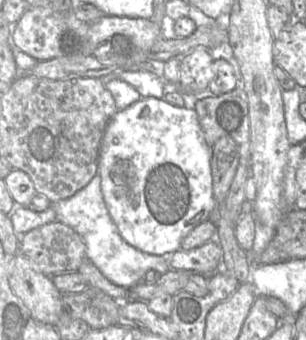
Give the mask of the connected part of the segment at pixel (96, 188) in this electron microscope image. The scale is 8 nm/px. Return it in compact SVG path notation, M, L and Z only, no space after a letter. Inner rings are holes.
M98 172L74 195L54 202L51 206L56 213L56 220L72 228L82 238L86 246L87 259L113 284L130 289L142 283L149 270L155 270L161 275L170 270L165 256L142 252L122 239L105 205Z

